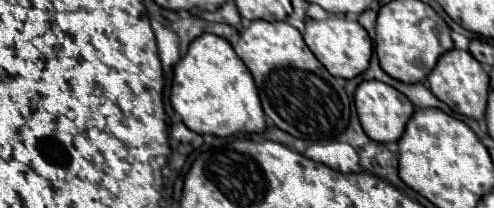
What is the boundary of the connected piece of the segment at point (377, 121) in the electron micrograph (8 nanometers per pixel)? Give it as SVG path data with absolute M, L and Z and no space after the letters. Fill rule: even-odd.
M364 80L358 84L356 88L356 94L354 94L354 104L356 104L356 110L358 110L358 118L360 118L360 124L364 128L364 132L376 140L376 142L396 142L404 128L406 128L406 122L410 120L412 112L414 112L414 106L412 102L402 94L398 92L396 88L380 82L380 80Z

